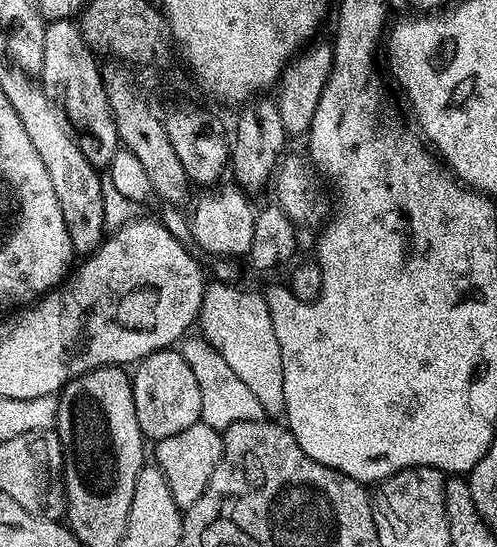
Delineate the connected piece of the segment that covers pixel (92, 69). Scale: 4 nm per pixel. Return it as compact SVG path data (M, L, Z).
M73 19L47 23L44 34L44 69L54 75L56 83L62 84L60 107L65 112L67 121L79 133L86 132L86 137L81 137L80 140L82 153L92 167L106 170L111 167L109 164L113 162L114 155L120 152L120 141L102 81L102 68L94 56L97 56L95 49L84 42L81 27Z

